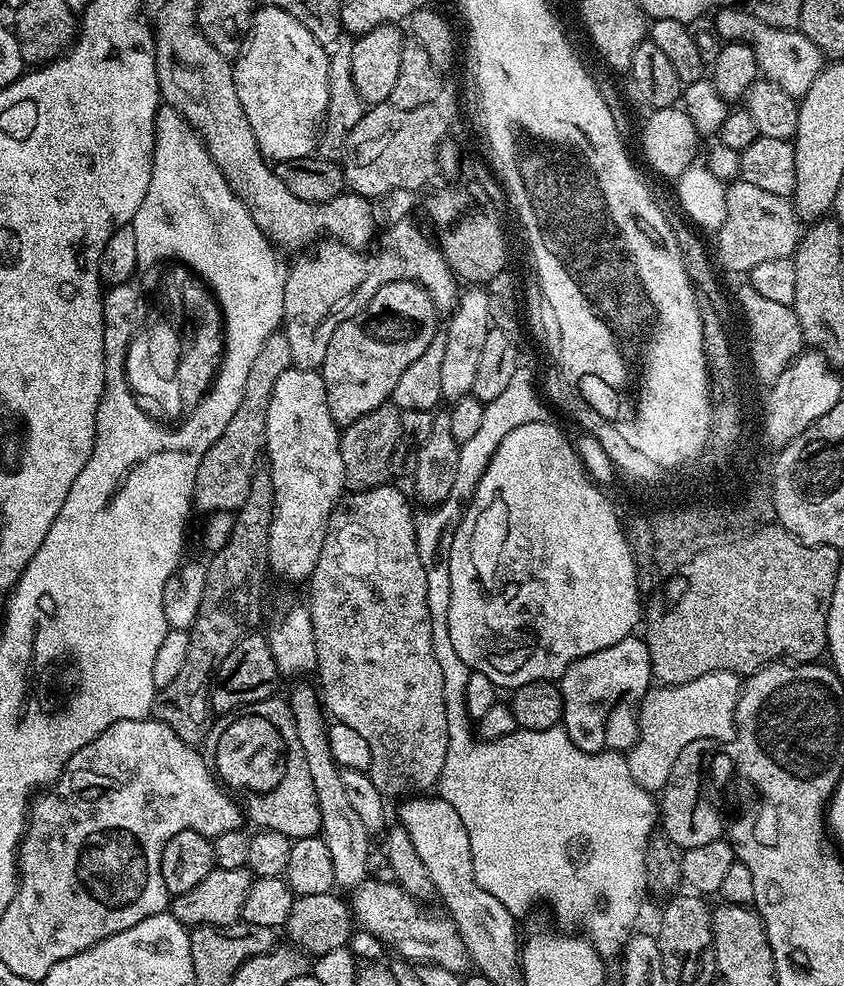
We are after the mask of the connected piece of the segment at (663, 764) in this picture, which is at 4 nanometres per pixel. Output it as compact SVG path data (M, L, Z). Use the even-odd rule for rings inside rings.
M711 672L694 678L694 682L649 687L640 700L636 717L636 743L626 752L634 782L650 793L659 793L666 778L670 778L674 758L678 758L690 742L711 740L720 745L727 740L728 743L735 741L736 707L741 687L741 677L735 672Z

